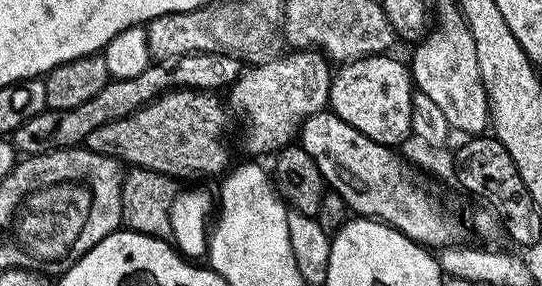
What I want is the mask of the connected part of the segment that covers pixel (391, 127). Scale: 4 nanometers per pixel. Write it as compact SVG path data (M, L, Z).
M377 55L374 57L360 57L357 61L343 62L333 72L332 86L328 96L331 112L337 113L350 127L354 127L362 135L374 139L379 145L400 147L412 129L412 93L414 82L407 64L404 65L393 55Z

